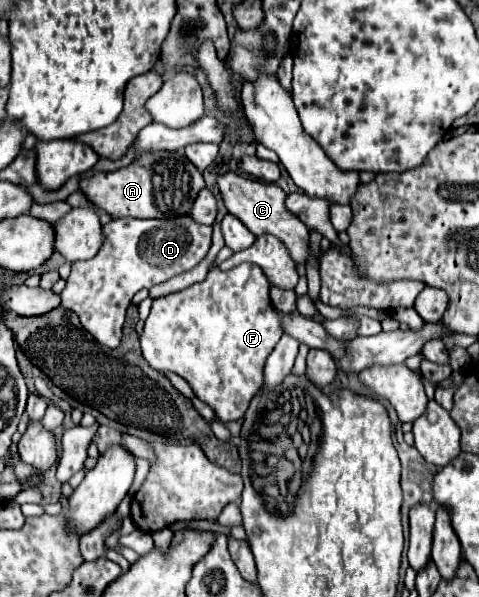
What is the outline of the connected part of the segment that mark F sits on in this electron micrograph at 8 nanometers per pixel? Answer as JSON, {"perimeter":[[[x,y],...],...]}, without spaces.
{"perimeter":[[[241,263],[229,271],[215,267],[207,273],[205,281],[155,299],[141,335],[141,351],[153,369],[181,375],[195,397],[207,403],[219,421],[227,423],[245,415],[249,401],[263,383],[265,361],[281,335],[281,319],[277,319],[277,309],[269,299],[269,281],[257,265]]]}

